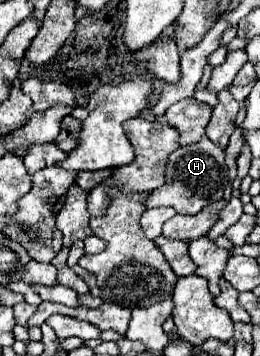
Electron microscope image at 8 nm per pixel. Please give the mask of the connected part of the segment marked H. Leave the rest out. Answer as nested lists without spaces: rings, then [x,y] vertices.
[[[201,137],[197,143],[179,147],[167,159],[167,177],[159,189],[153,189],[145,199],[145,207],[173,207],[183,215],[197,215],[203,207],[223,199],[223,191],[229,179],[225,173],[225,151],[221,151],[209,137]]]

